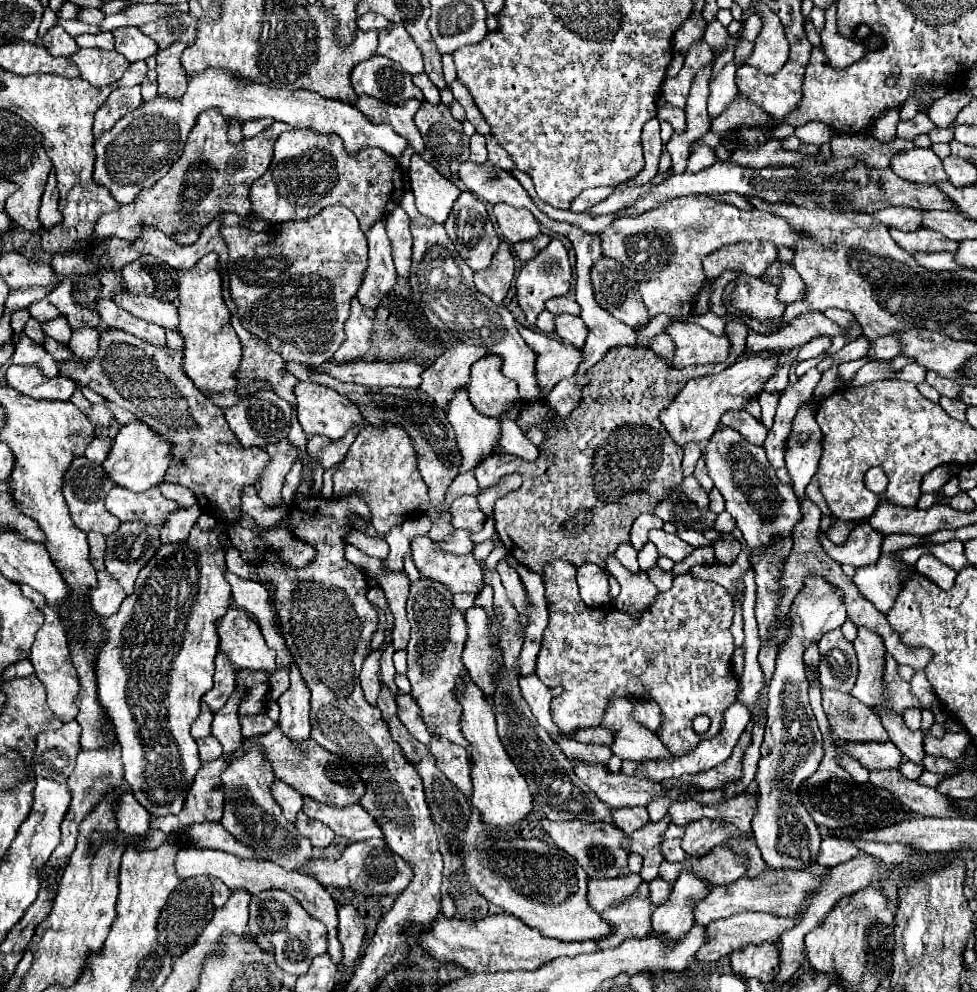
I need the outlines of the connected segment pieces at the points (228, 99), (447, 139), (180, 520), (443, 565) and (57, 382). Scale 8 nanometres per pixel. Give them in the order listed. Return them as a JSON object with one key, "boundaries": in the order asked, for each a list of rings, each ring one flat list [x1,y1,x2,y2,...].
{"boundaries":[[[204,70,196,78,188,78,188,90,180,100,156,96,150,102,142,102,138,110,132,110,120,118,112,130,104,132,94,140,96,164,94,164,94,182,110,190,112,198,120,204,128,204,136,198,142,188,154,186,170,166,180,158,182,146,188,132,192,130,200,112,216,106,228,118,254,120,254,118,274,118,286,122,294,128,312,128,322,134,338,134,344,140,344,148,354,154,366,146,378,146,386,154,398,158,408,146,388,124,372,124,356,106,324,98,310,90,284,90,270,88,260,82,248,82,228,74,228,70]],[[422,102,414,122,424,138,428,158,448,164,452,172,456,172,460,162,468,160,468,136,444,102]],[[198,504,192,508,180,508,180,510,172,512,166,528,162,528,162,532,160,532,160,542,170,544,170,542,186,540,200,514,202,514,202,510,198,508]],[[428,534,412,538,412,560,426,578,434,578,456,592,480,592,482,568,472,554,448,554]],[[12,364,6,370,6,380,18,392,28,394,32,398,40,398,40,400,64,400,66,402,78,390,78,386,72,380,68,380,64,376,46,378,34,366,16,366,16,364]]]}

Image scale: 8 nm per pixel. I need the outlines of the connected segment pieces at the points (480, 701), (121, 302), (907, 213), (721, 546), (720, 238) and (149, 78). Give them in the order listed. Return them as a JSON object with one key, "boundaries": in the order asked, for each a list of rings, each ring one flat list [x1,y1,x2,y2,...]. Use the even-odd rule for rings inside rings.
{"boundaries":[[[460,680,460,686,458,686,458,700,464,708,462,732,464,732,464,738,472,746,472,750,470,750,470,758,472,758,470,776,472,776,472,784,474,784,474,792,470,798,472,806,480,812,480,818,486,826,504,828,504,830,518,826,534,808,532,794,524,782,524,776,514,766,514,762,506,754,506,750,496,734,496,718,492,714,490,702,484,698,482,690,476,684,464,682,464,680]],[[126,286,112,300,136,318,156,322,162,328,178,328,178,312,176,312,176,304,172,302,160,302,158,298,152,298,152,296,132,294]],[[896,206,896,208,884,208,874,212,874,220,884,226,894,226,900,230,916,230,920,228,920,218,926,214,926,210,908,210,908,206]],[[727,538,718,540,713,544,715,556,724,566,732,565,741,551,740,543,733,539]],[[684,196,670,200,668,204,636,216,614,220,604,232,600,232,602,252,620,260,636,274,638,290,644,298,650,318,656,314,668,314,674,318,686,316,692,310,692,298,706,280,702,270,704,256,728,242,742,240,770,240,776,246,796,250,796,242,808,238,804,232,792,230,786,218,770,212,744,212,732,204,722,204,710,196]],[[148,70,146,78,142,80,142,96,144,98,154,98,156,96,156,72]]]}

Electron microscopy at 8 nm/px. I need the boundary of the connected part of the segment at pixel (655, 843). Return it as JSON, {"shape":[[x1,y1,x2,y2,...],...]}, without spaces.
{"shape":[[666,814,660,822,648,822,644,828,630,834,624,842,624,848,628,848,630,852,638,852,644,858,640,876,646,882,658,876,660,862,664,862,664,854,660,854,660,844,668,824,670,824,670,814]]}

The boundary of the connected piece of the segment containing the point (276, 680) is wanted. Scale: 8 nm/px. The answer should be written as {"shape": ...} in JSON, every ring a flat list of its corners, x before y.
{"shape":[[283,668,269,677,269,697,271,701,277,701,278,698,290,687,289,671]]}

